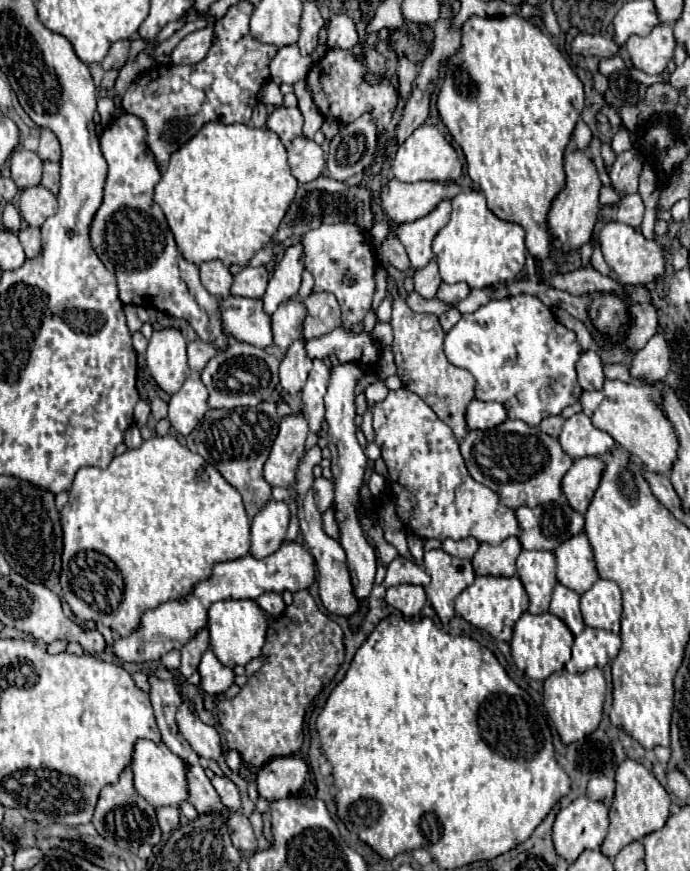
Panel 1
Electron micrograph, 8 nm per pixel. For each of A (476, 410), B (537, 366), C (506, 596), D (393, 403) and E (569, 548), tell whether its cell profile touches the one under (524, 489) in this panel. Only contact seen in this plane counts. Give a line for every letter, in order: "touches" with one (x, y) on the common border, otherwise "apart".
A: touches (488, 428)
B: touches (523, 422)
C: apart
D: touches (480, 482)
E: apart

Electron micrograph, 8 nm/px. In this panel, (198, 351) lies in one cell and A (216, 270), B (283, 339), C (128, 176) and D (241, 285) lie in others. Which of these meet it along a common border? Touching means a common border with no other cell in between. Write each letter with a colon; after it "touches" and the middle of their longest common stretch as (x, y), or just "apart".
A: apart
B: apart
C: touches (210, 343)
D: apart

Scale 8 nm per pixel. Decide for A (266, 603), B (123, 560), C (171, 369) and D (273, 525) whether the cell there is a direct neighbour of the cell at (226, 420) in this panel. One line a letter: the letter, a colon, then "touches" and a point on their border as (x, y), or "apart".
A: apart
B: touches (221, 476)
C: apart
D: touches (260, 508)

